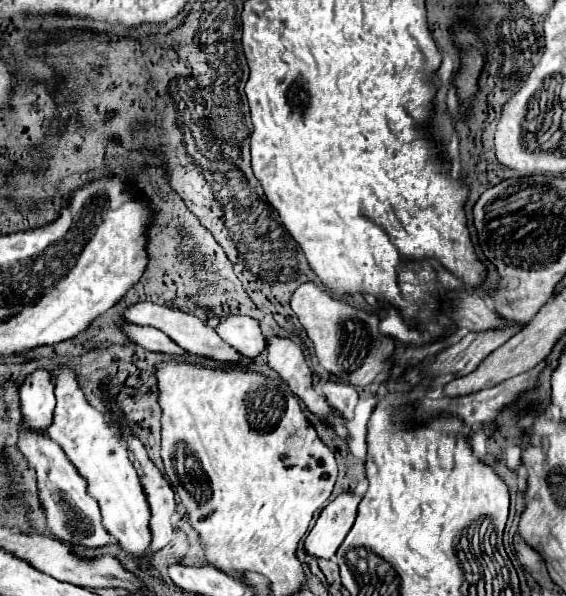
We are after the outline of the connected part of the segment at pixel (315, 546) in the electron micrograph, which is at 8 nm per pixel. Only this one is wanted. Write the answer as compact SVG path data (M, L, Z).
M341 494L329 502L305 538L305 552L315 558L333 558L355 522L357 504L355 494Z

